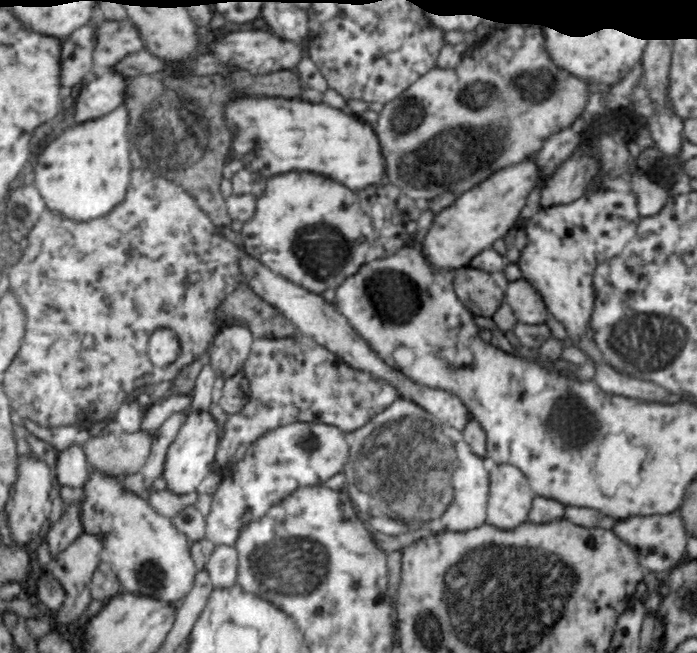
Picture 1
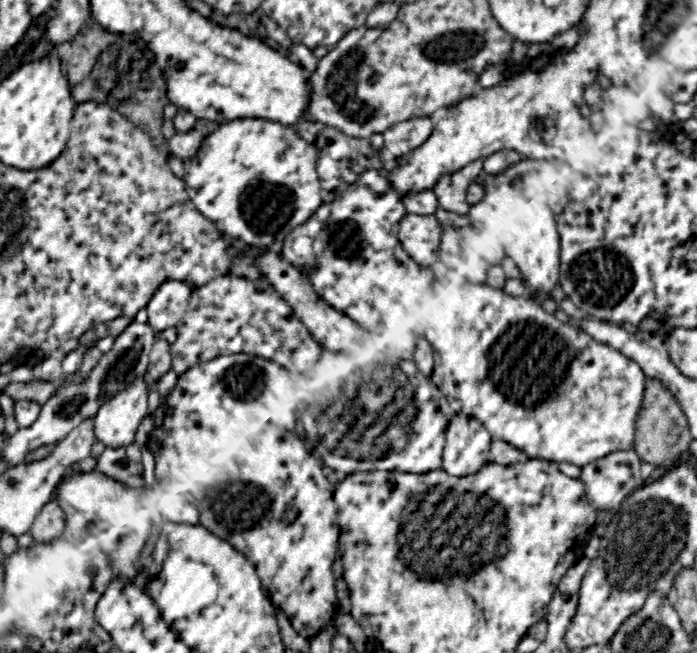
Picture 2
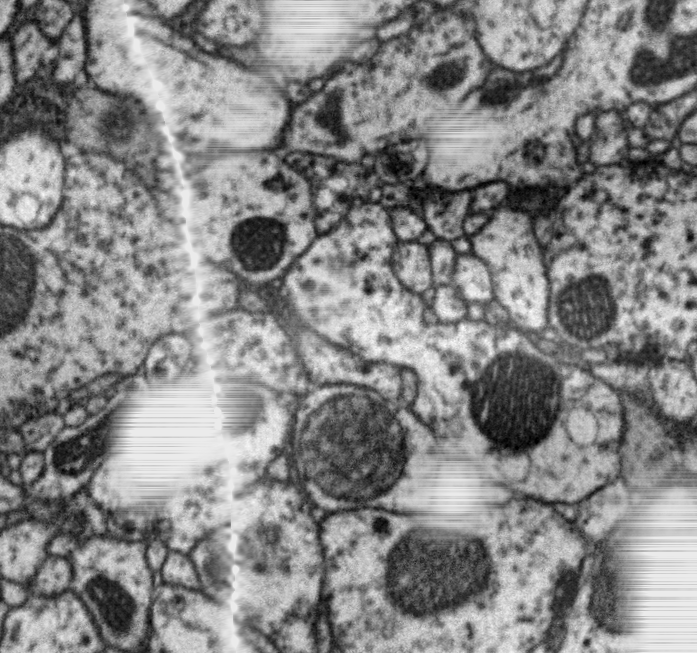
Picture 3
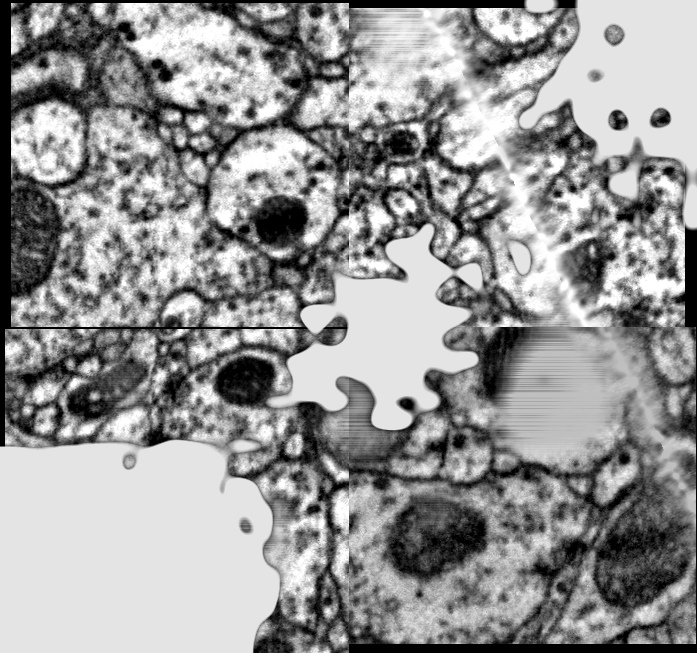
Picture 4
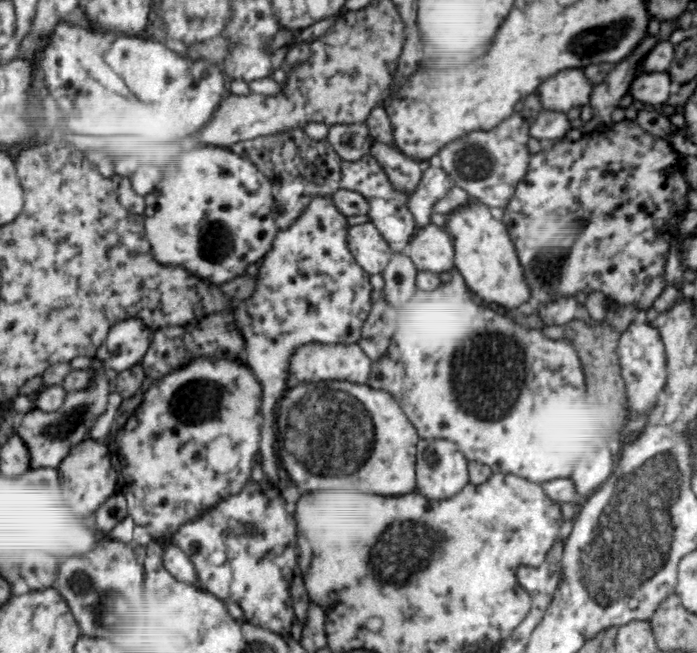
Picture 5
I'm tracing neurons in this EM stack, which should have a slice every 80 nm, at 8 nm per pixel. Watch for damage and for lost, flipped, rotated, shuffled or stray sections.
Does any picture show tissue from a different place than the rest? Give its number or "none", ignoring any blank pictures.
none

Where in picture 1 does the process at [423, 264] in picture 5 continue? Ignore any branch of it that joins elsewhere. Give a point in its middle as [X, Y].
[527, 303]

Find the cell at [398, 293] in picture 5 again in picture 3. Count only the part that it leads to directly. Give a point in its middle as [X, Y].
[449, 306]

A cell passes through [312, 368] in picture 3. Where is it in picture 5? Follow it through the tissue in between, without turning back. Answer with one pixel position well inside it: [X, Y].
[315, 362]

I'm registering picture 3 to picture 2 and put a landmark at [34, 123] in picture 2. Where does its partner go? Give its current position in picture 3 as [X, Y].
[31, 177]

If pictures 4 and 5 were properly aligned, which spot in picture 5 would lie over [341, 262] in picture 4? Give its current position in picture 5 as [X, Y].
[281, 273]

